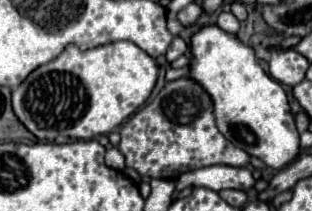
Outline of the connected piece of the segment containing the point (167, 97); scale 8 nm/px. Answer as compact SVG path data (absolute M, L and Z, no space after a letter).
M182 77L176 81L168 81L166 87L142 109L138 109L120 129L122 141L118 145L120 153L126 159L126 167L136 169L142 177L160 177L160 179L172 179L178 177L184 171L194 171L200 167L210 165L232 165L232 167L244 167L250 163L250 155L230 141L218 131L214 121L214 103L210 101L210 95L190 77Z

